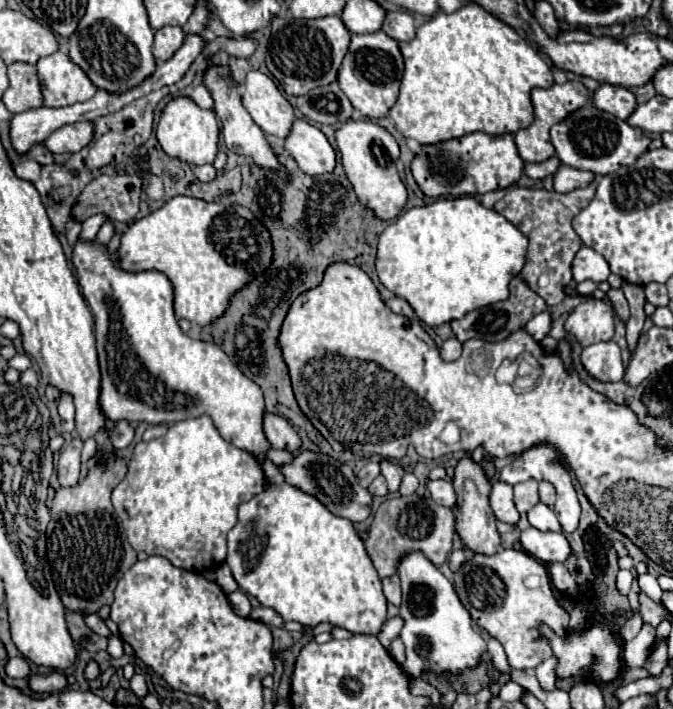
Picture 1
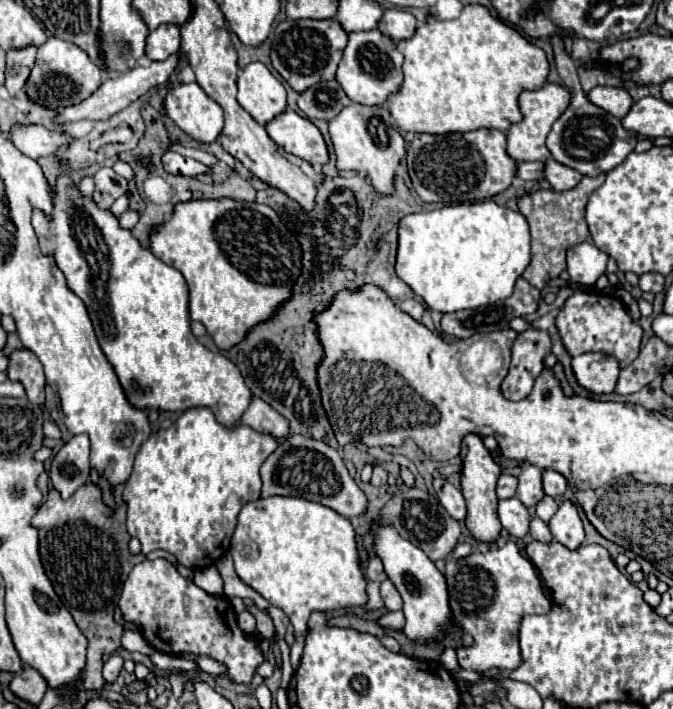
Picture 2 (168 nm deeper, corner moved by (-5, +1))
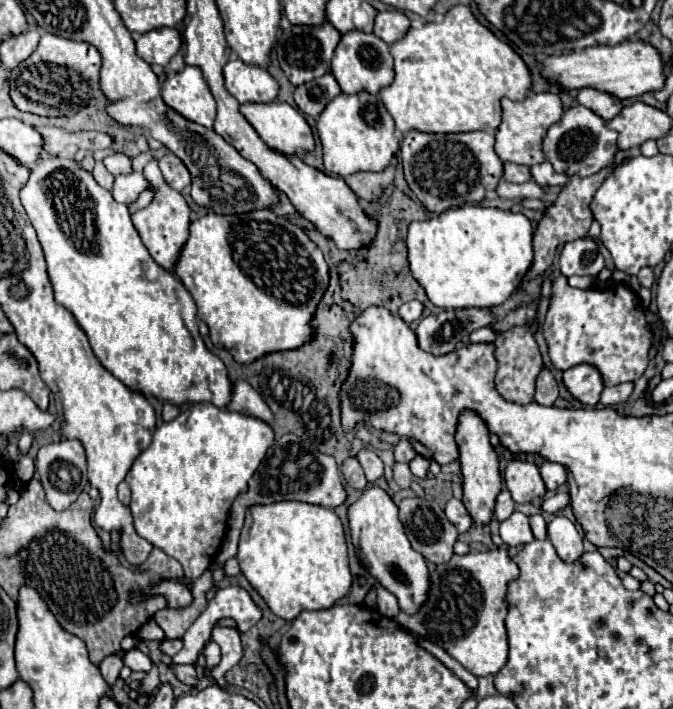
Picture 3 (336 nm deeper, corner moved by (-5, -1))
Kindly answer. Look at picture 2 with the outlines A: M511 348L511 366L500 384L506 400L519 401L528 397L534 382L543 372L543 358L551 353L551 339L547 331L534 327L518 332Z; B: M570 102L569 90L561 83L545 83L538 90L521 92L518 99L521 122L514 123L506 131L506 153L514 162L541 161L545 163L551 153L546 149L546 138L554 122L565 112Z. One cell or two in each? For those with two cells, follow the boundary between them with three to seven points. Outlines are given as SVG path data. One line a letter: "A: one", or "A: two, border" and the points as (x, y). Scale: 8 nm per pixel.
A: one
B: one

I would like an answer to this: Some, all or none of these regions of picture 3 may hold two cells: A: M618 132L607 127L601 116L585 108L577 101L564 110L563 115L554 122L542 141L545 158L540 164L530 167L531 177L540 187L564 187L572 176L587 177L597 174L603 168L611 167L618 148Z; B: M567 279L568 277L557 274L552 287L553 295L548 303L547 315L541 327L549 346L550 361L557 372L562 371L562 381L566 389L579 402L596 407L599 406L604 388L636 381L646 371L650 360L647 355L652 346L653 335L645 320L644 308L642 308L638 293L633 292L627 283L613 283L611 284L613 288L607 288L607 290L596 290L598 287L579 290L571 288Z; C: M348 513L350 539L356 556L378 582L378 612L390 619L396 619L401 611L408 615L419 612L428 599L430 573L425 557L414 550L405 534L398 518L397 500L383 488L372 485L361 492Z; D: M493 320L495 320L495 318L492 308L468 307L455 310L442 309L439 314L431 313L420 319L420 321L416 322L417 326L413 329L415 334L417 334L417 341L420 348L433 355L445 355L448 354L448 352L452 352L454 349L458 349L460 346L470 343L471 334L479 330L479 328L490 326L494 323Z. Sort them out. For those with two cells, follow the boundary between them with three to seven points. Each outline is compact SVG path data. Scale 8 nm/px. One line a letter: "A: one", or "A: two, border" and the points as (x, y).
A: two, border (546, 160), (556, 171), (565, 173), (569, 177)
B: two, border (562, 371), (576, 363), (591, 363), (600, 373), (605, 387)
C: two, border (378, 585), (382, 585), (395, 596), (401, 610)
D: one

